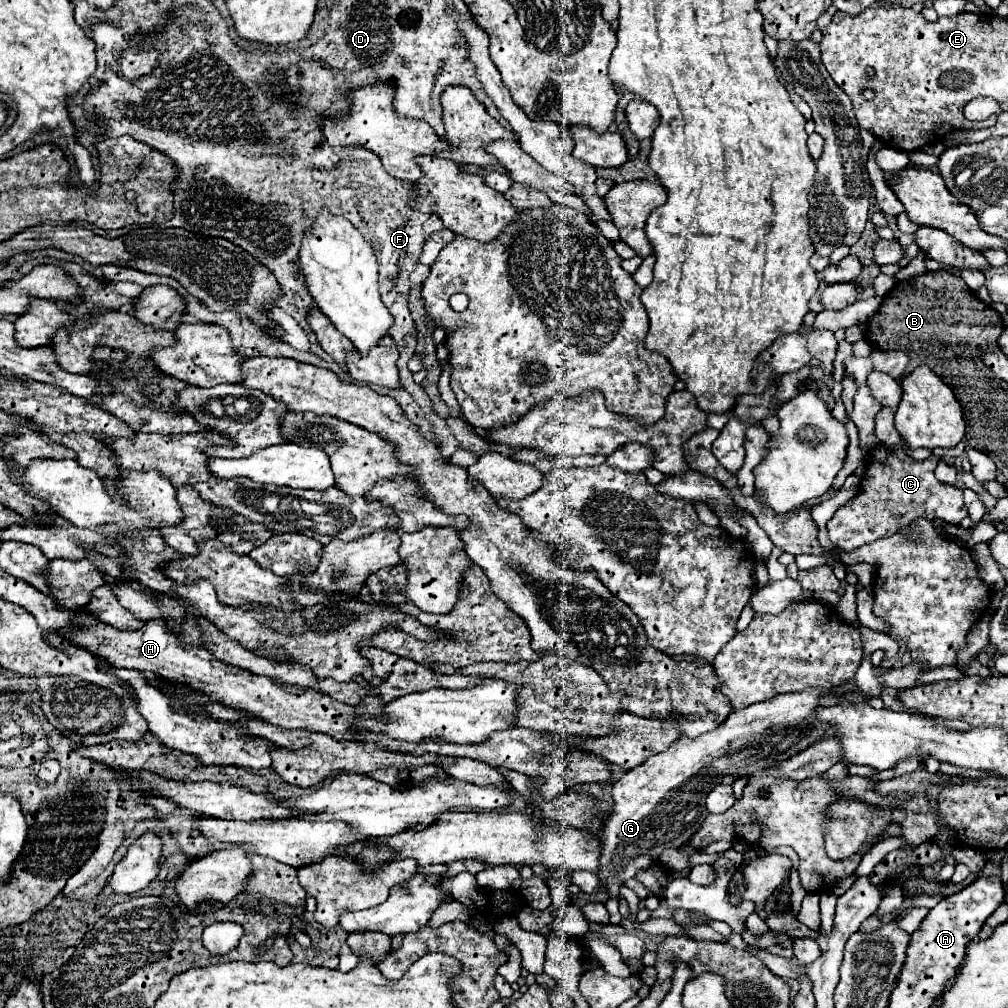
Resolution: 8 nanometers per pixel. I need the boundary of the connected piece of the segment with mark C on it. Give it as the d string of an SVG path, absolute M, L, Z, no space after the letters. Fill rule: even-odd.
M882 444L872 448L868 454L870 456L866 458L866 474L864 482L860 484L860 492L844 506L840 506L826 524L828 538L836 548L846 552L856 550L862 544L874 542L896 532L900 526L920 516L930 520L940 518L950 524L960 524L968 516L962 490L958 486L936 482L936 456L930 456L920 462L900 448L886 448ZM894 516L900 516L900 520L896 520Z

